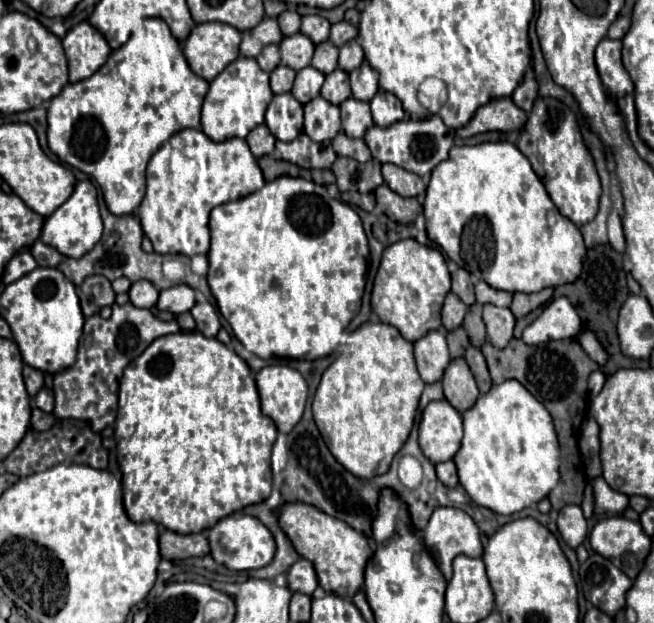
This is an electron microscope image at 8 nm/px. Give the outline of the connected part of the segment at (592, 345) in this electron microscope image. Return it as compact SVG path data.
M582 331L578 337L578 343L582 345L582 349L600 365L604 365L604 361L608 361L608 355L604 353L604 347L596 341L592 331Z

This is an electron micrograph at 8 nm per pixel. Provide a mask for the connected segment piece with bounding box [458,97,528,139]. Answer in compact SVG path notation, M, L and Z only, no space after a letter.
M510 97L492 99L488 105L476 111L476 117L462 129L458 129L460 137L472 137L486 131L516 131L526 125L526 113L514 105Z

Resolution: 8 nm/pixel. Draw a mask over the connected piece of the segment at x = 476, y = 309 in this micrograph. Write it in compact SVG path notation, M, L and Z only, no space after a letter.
M474 303L474 305L468 307L468 313L466 313L462 327L468 333L470 343L476 349L482 349L482 345L486 341L486 327L484 327L484 321L482 321L482 305L480 303Z

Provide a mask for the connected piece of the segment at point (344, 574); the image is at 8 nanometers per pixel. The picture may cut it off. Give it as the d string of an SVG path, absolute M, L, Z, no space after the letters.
M304 503L284 505L278 519L280 527L290 537L298 555L312 561L318 573L318 581L328 593L336 593L340 597L354 597L362 589L364 571L374 553L368 537L356 533L350 525L344 525L344 521L336 521L336 517L320 513L318 509L312 509L312 505Z

